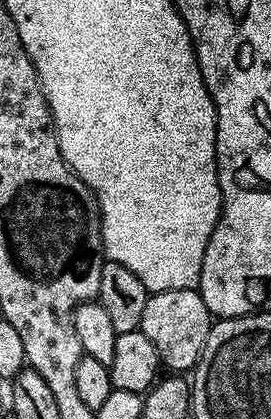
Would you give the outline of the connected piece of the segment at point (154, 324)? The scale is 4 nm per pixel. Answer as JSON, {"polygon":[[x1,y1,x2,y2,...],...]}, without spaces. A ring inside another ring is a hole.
{"polygon":[[198,288,178,289,177,291,161,291,152,293,145,303,145,311,141,311,139,332,153,343,160,362,167,365,168,370,183,371,179,369,194,370,199,356,207,342,207,336,213,324,213,314,205,307,203,296]]}

